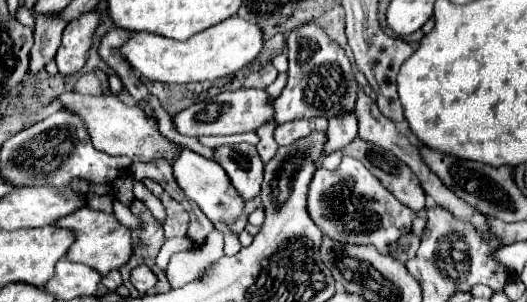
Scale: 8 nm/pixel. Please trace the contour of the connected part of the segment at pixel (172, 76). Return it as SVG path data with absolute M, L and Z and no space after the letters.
M232 17L224 23L218 23L216 27L208 27L208 31L192 35L188 41L164 39L152 33L134 33L120 49L120 55L124 55L130 67L148 81L194 83L222 79L240 71L262 51L262 47L262 31L240 17Z

